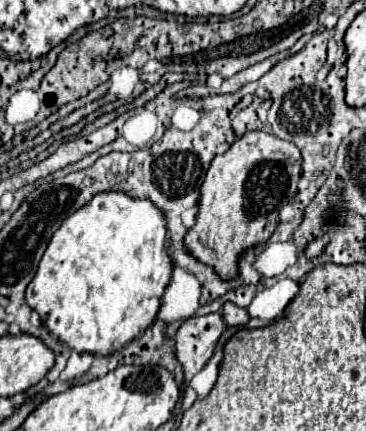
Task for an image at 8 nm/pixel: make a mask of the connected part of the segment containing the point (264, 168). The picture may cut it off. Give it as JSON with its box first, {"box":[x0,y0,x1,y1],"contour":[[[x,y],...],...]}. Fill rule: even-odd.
{"box":[184,130,302,280],"contour":[[[260,130],[244,134],[224,154],[218,154],[206,172],[200,188],[198,220],[184,238],[188,252],[212,266],[224,280],[236,278],[238,254],[270,238],[280,210],[296,196],[300,176],[302,154],[294,142]]]}

